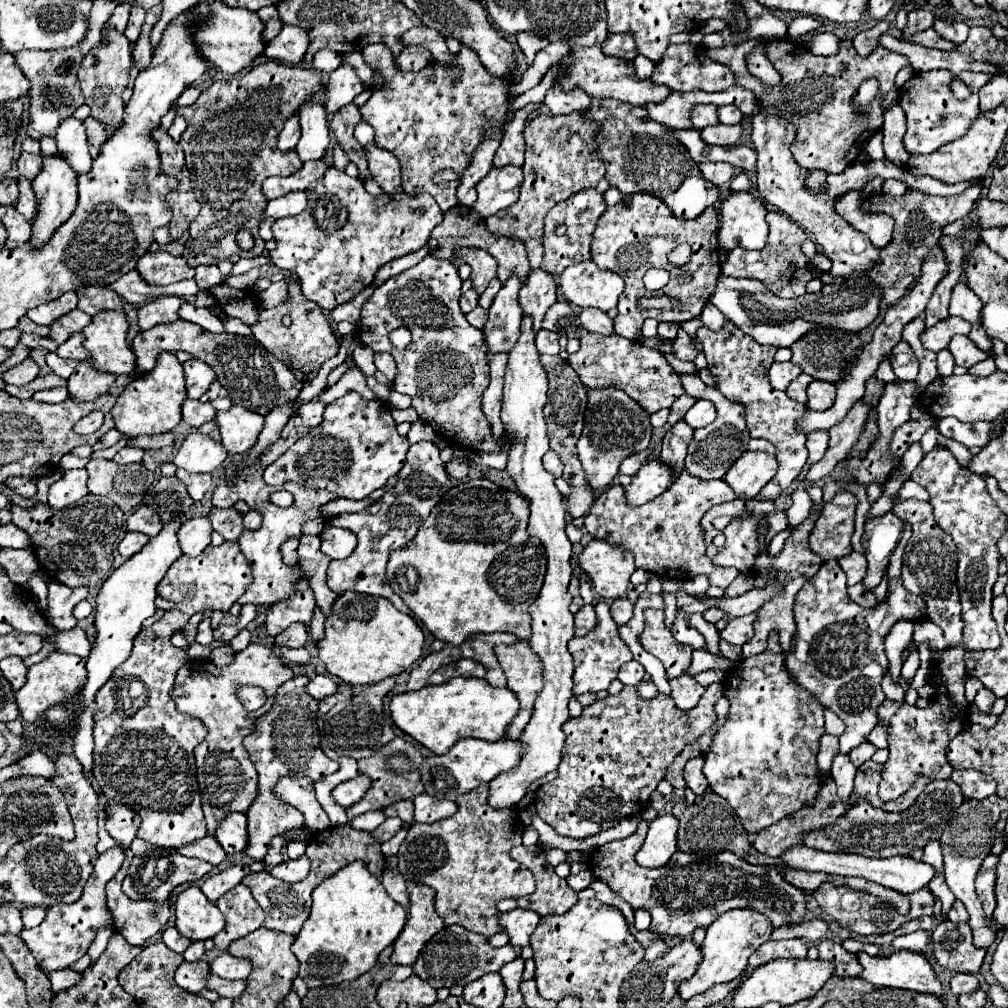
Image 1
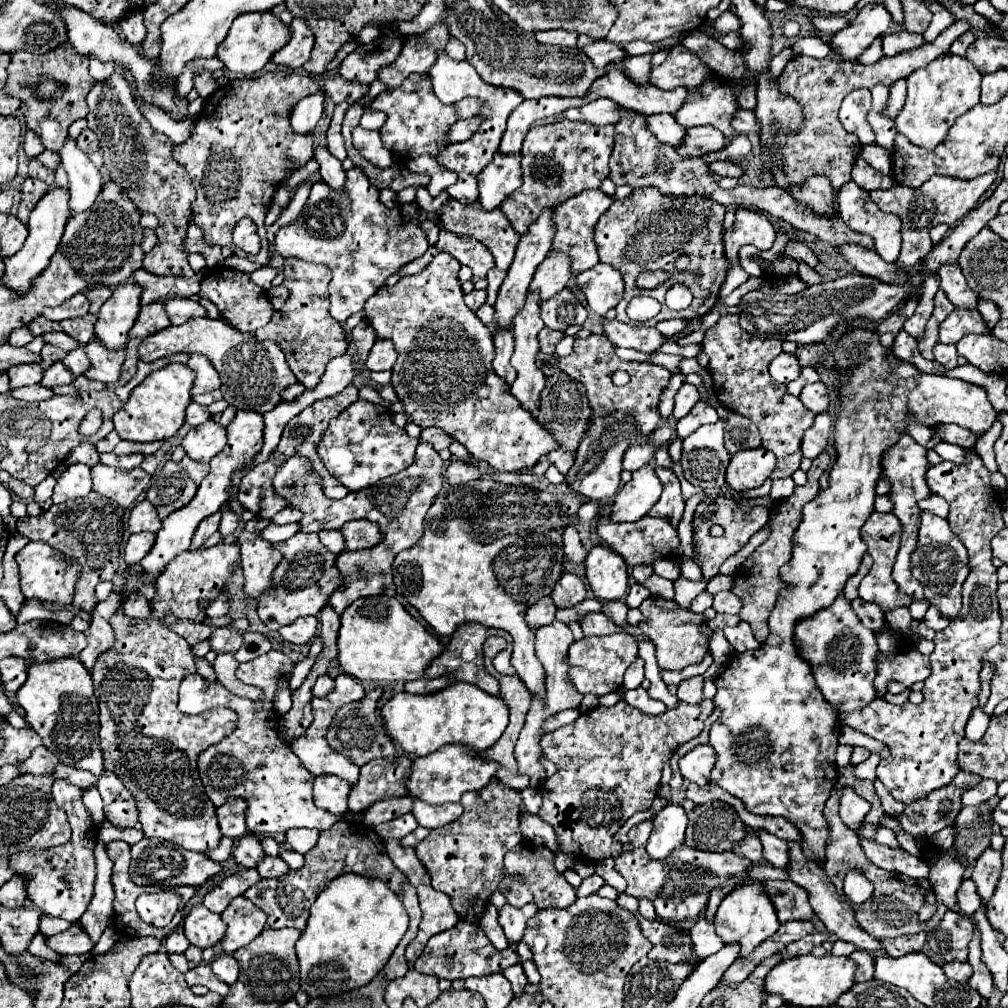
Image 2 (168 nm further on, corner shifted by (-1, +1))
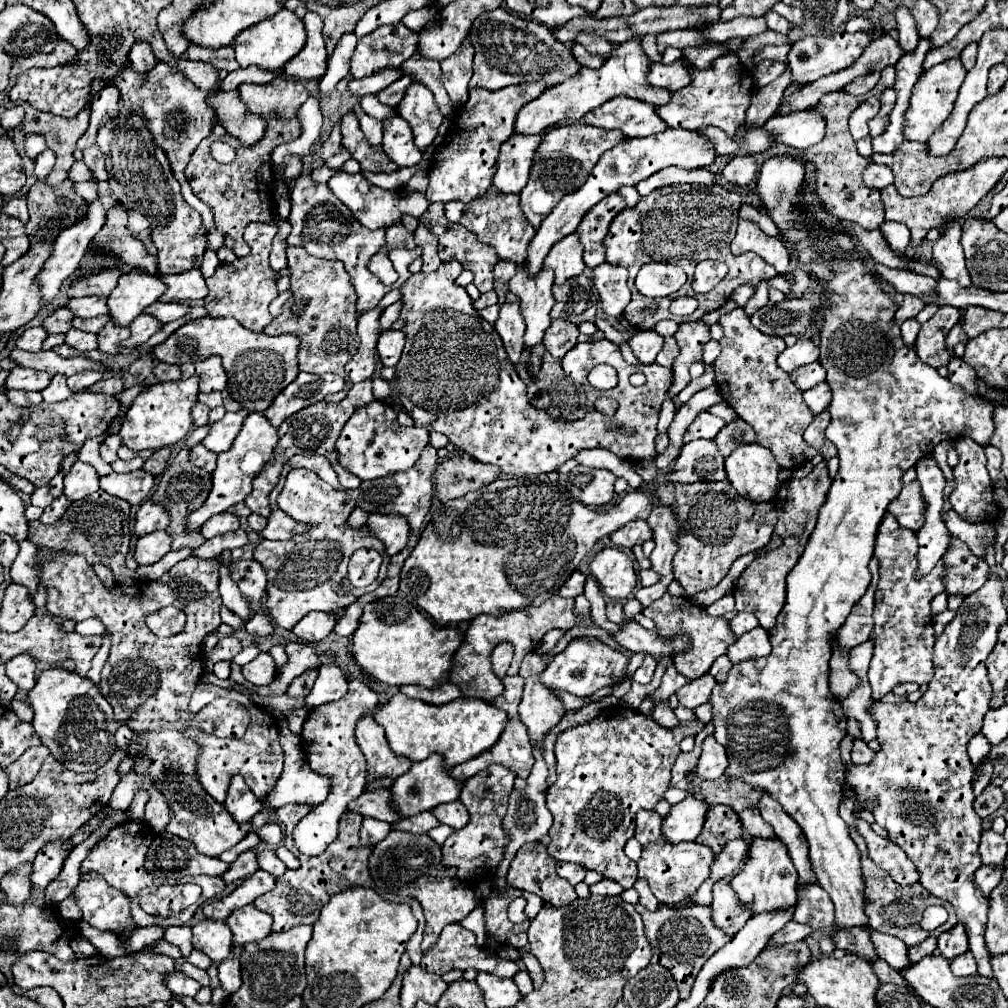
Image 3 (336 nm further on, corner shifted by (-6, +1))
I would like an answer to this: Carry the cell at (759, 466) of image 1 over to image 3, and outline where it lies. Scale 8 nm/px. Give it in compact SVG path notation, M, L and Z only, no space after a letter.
M740 444L726 458L726 474L736 492L752 502L770 502L776 498L780 466L762 444Z

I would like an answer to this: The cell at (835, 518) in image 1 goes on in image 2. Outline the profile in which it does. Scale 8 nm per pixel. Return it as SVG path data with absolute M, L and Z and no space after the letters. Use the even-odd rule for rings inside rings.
M853 328L847 336L843 336L837 344L831 344L831 356L835 358L837 370L853 370L845 382L837 380L835 390L841 398L839 416L835 422L835 446L837 446L837 462L829 474L829 488L819 492L819 496L803 508L803 520L795 534L795 548L791 560L781 568L781 578L789 584L787 590L779 594L779 600L769 616L769 638L767 642L751 652L737 654L731 664L715 678L717 694L713 698L715 706L723 710L721 718L711 726L709 744L717 754L717 762L711 770L711 782L737 796L745 810L761 816L783 816L793 822L803 834L803 854L811 860L825 858L827 844L827 822L823 818L823 806L829 798L831 788L837 780L835 766L835 748L837 748L837 710L825 702L821 690L815 684L811 668L805 660L797 656L793 650L793 628L799 618L815 614L821 608L833 604L837 594L843 590L847 578L857 572L863 554L867 552L865 542L859 532L863 522L873 512L875 500L875 484L881 478L881 454L891 448L901 432L905 430L905 416L911 408L913 416L933 428L937 424L959 424L963 428L973 430L975 434L983 434L991 428L997 418L997 410L989 402L989 396L981 386L973 386L969 382L961 382L949 378L945 374L921 374L911 364L899 362L893 354L889 354L877 340L873 330ZM841 382L841 390L839 390ZM741 756L751 756L753 762L743 762Z

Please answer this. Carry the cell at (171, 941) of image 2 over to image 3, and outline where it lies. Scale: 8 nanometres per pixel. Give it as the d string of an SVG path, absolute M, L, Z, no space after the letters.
M170 926L170 928L166 928L164 940L178 946L184 958L192 952L192 930L190 930L190 926Z

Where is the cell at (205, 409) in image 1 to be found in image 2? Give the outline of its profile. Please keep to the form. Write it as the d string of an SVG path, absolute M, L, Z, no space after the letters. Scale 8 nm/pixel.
M191 402L189 406L187 406L187 424L191 424L191 426L199 426L199 424L203 424L203 422L207 422L211 418L211 414L209 414L209 410L207 410L207 406L201 406L201 404L197 404L197 402Z

